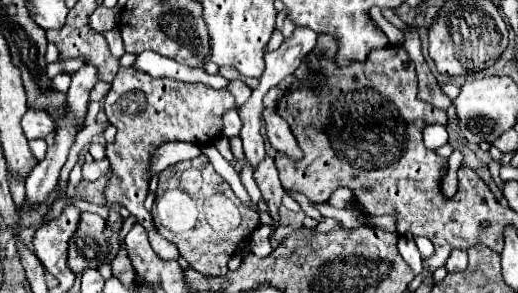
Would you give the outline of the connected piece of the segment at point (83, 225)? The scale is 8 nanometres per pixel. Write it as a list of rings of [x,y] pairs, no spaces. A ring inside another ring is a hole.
[[[82,213],[78,229],[68,243],[68,267],[80,275],[88,267],[98,267],[108,255],[108,243],[102,237],[104,219],[96,213]]]

